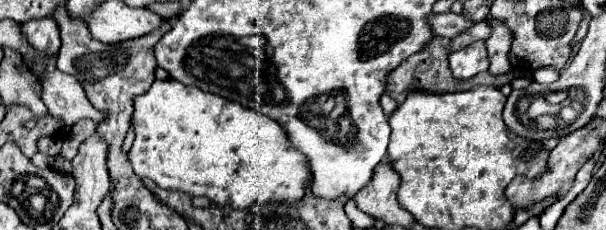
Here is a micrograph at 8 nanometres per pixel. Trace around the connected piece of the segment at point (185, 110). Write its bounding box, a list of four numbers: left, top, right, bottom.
[128,80,312,210]

